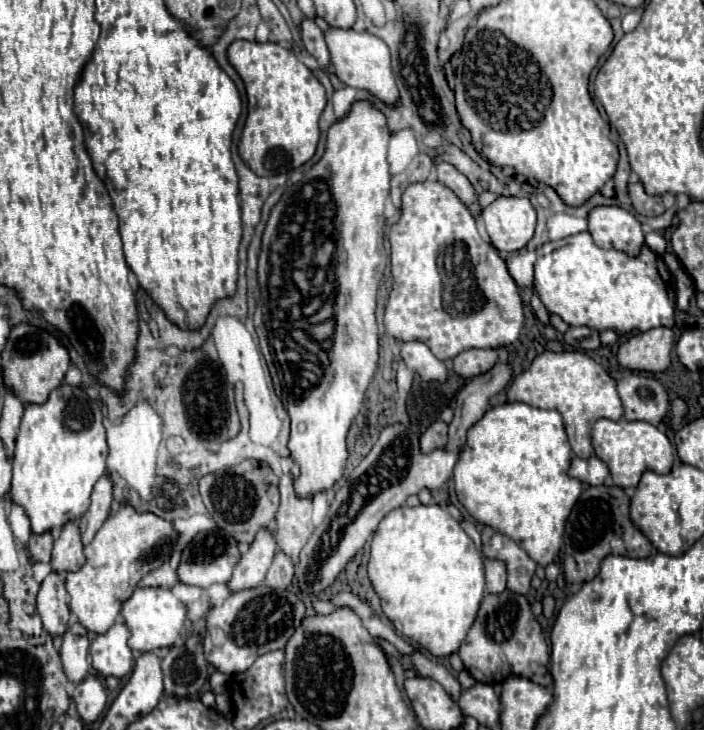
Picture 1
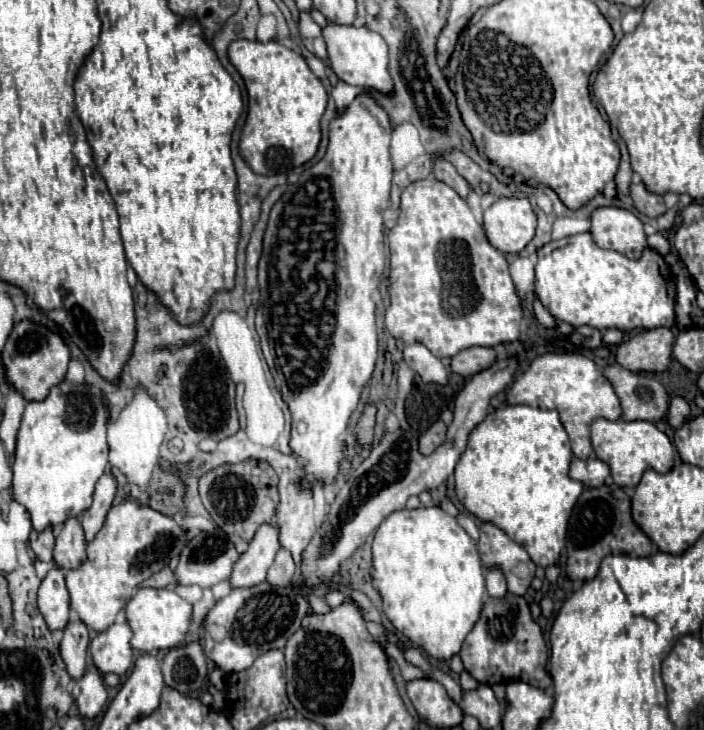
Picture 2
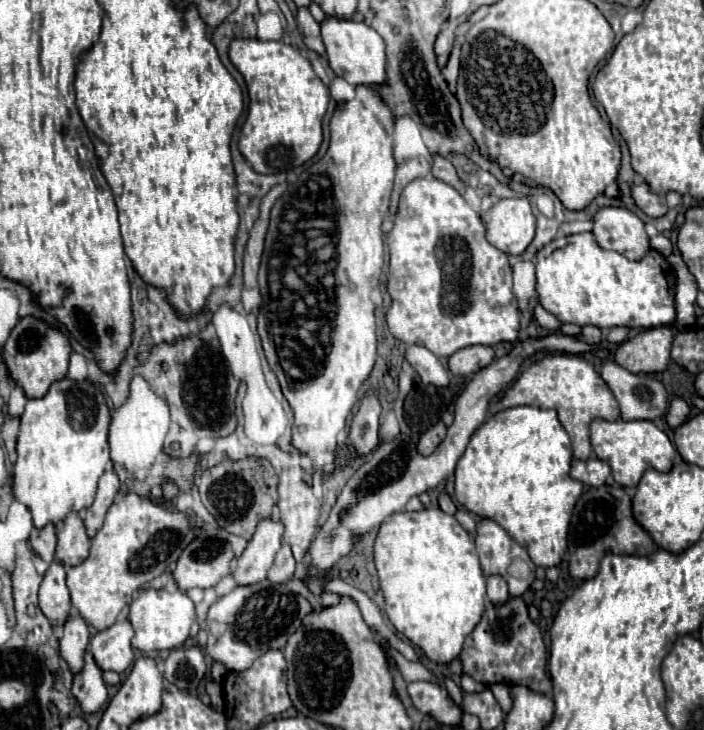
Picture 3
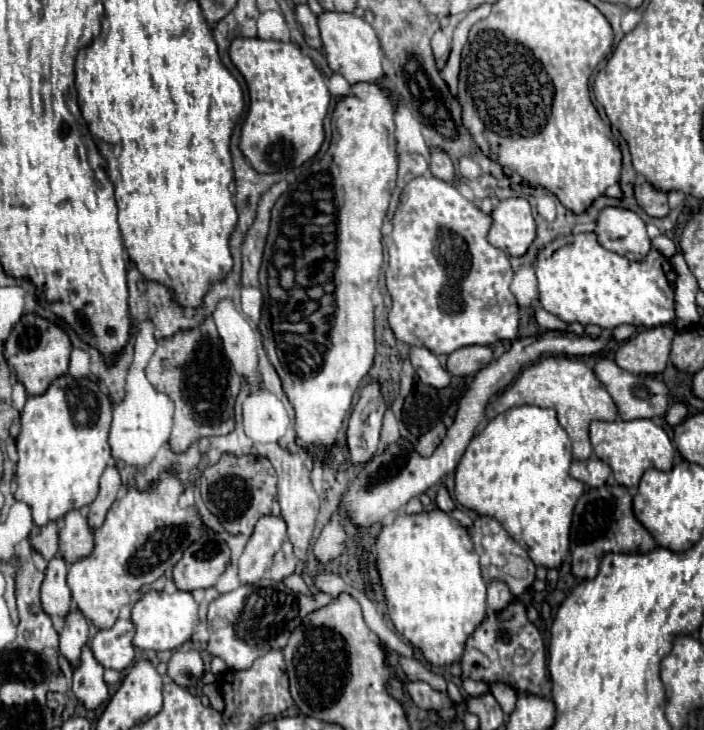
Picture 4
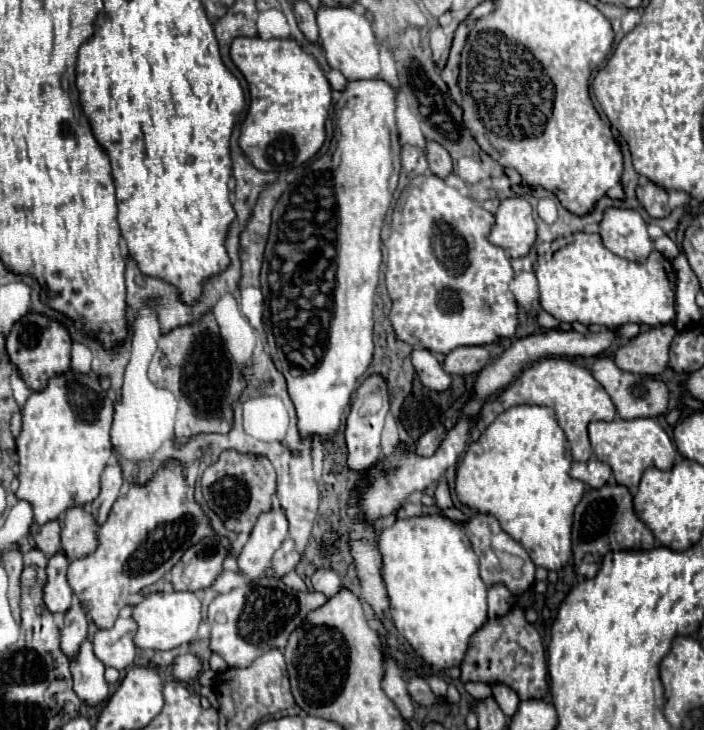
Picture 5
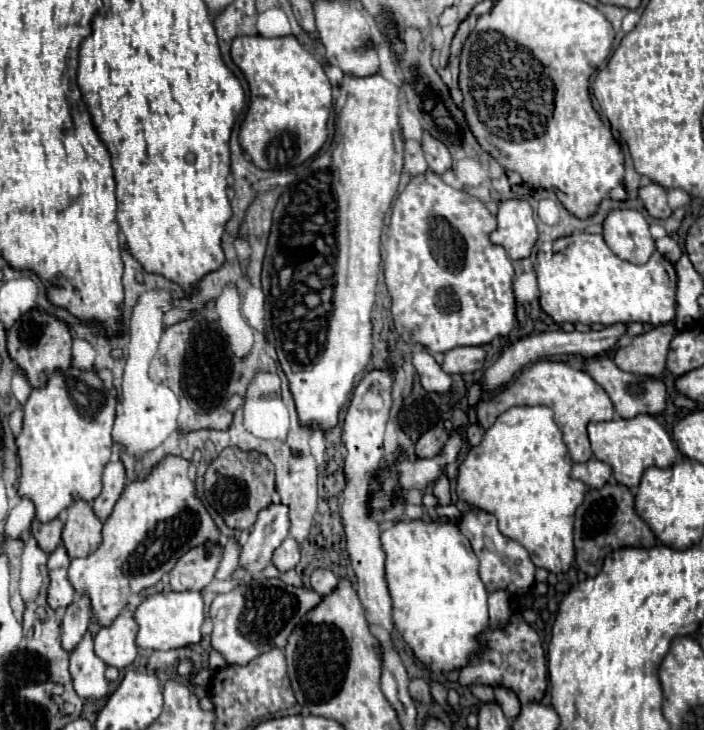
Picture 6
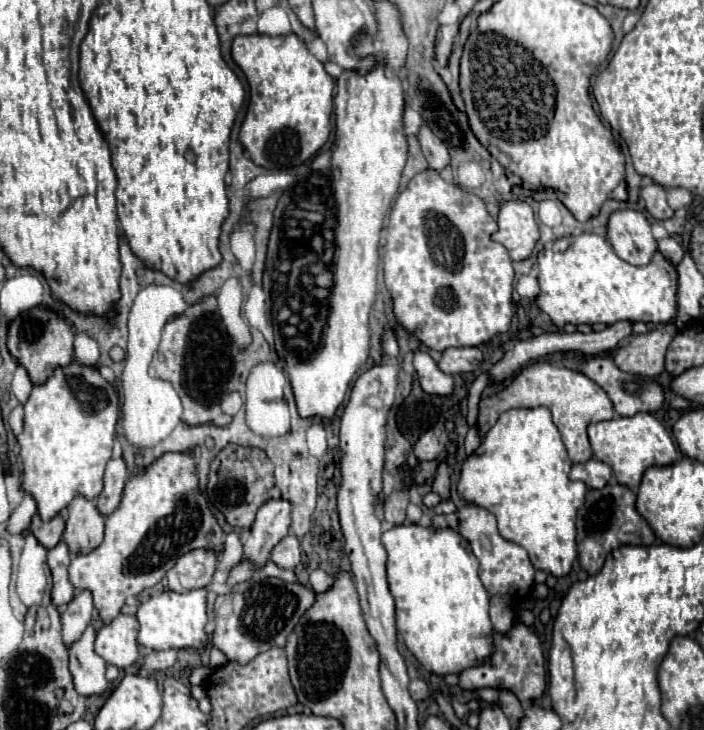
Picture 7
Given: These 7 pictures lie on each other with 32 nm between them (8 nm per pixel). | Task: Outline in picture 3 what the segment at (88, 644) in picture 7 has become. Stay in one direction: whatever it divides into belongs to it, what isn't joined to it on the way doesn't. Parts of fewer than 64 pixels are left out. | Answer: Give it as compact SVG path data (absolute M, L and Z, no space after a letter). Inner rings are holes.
M90 652L84 654L84 668L74 676L72 694L84 712L96 712L108 700L108 690L102 680L102 670Z

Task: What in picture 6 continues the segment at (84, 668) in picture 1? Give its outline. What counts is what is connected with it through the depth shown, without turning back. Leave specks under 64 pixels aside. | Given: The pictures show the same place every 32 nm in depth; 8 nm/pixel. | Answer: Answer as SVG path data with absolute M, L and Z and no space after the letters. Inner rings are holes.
M78 596L64 612L62 618L62 646L70 652L88 630L88 622L92 616L92 606L88 596Z

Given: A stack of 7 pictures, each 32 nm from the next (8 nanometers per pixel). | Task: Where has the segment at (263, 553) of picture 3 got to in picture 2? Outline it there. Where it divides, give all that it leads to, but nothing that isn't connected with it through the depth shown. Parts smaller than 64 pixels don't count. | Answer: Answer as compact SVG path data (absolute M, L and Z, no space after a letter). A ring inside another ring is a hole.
M262 524L256 530L256 536L248 544L248 550L238 558L232 570L232 586L256 586L266 580L266 572L274 562L276 552L280 550L280 526Z

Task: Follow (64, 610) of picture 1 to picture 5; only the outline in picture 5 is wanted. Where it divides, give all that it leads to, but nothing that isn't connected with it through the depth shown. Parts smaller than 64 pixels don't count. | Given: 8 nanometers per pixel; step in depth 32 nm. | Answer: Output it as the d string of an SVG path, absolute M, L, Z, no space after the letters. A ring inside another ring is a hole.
M60 550L48 560L48 582L44 586L44 602L50 612L64 612L70 608L74 592L66 580L66 570L68 570L68 558Z

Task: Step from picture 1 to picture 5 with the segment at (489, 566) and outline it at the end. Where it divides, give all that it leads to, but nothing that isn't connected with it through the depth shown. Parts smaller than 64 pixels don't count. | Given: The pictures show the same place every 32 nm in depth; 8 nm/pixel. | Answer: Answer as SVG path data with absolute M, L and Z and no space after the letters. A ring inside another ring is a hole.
M492 586L488 590L488 614L492 618L502 618L510 612L514 596L504 586Z

